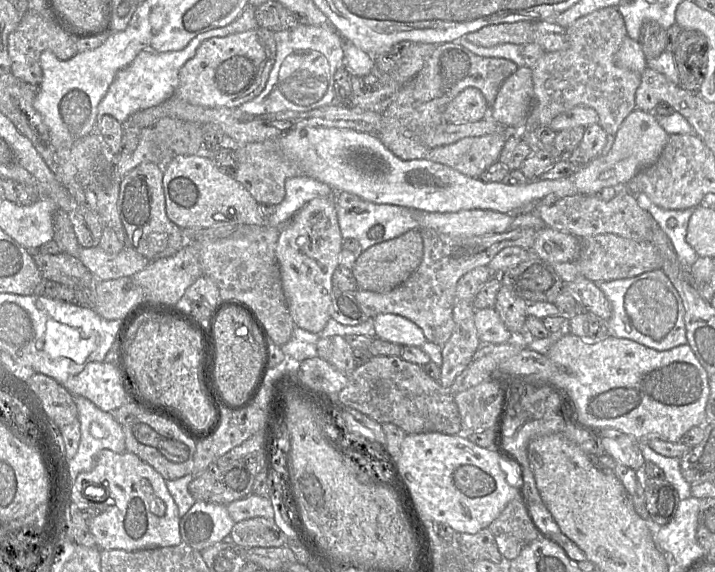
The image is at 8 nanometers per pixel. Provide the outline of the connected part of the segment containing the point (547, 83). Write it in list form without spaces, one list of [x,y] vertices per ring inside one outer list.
[[[614,7],[596,10],[566,28],[568,47],[545,52],[532,69],[534,100],[521,130],[548,126],[557,115],[576,106],[594,109],[607,135],[615,135],[623,120],[636,109],[635,93],[641,74],[619,67],[614,57],[627,36],[625,23]]]

